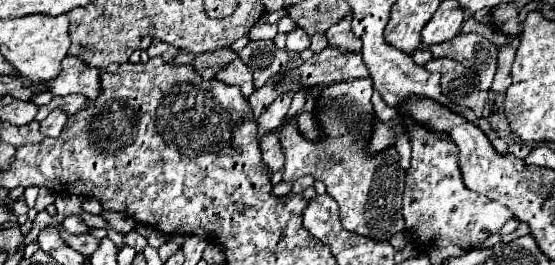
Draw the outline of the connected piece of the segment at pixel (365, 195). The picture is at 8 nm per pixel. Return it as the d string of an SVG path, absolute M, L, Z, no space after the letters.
M359 78L359 80L349 80L349 82L339 82L325 86L321 92L321 102L317 104L317 118L323 124L325 136L319 142L307 140L299 130L295 118L287 124L281 126L279 130L279 140L281 148L285 154L285 168L283 168L283 180L285 182L295 182L301 178L301 174L311 174L315 180L321 180L327 186L327 194L335 198L341 210L341 224L345 230L369 236L371 240L377 242L389 242L397 232L405 230L405 220L401 214L401 202L403 202L403 188L405 188L405 172L399 166L399 154L391 146L377 156L371 156L367 150L369 136L371 136L371 118L373 118L373 104L371 104L371 94L373 94L373 84L371 78Z

